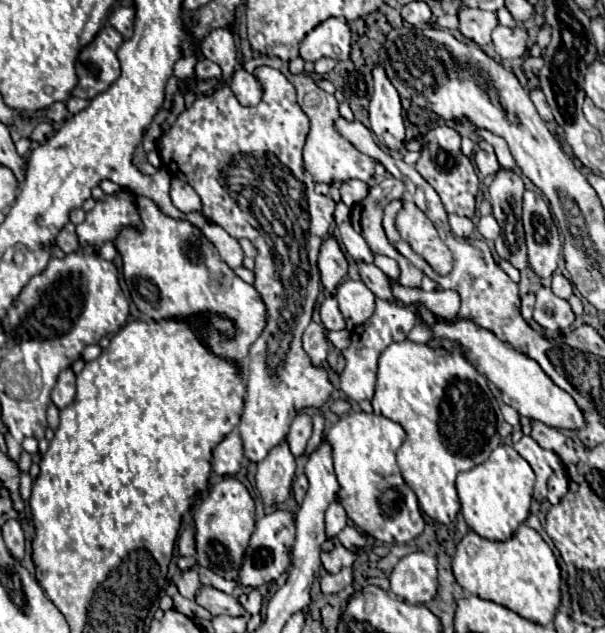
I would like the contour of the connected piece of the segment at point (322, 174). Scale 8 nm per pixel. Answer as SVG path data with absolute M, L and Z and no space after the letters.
M258 56L252 58L248 62L244 62L244 68L252 74L258 66L272 66L276 70L280 70L296 88L298 92L298 104L300 108L306 112L306 116L310 118L310 132L306 138L306 146L304 146L304 168L310 172L314 182L344 182L350 178L358 178L362 182L368 182L374 176L374 166L376 162L370 156L364 156L362 152L356 152L356 148L352 148L352 144L348 144L336 130L334 130L334 120L338 114L338 100L332 94L326 94L324 90L320 90L316 86L316 82L308 76L308 74L290 74L288 64L284 64L282 60L276 58L268 58L268 56Z

